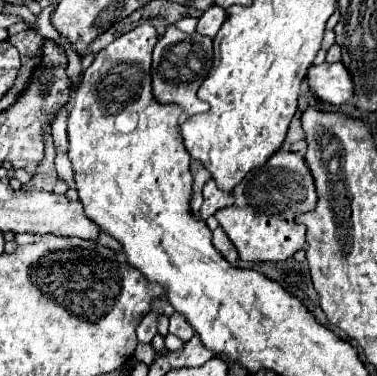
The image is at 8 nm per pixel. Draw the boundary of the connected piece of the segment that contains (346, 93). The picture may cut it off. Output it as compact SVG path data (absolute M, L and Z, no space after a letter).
M342 62L312 66L308 72L310 90L330 104L344 104L352 100L352 76L344 70Z

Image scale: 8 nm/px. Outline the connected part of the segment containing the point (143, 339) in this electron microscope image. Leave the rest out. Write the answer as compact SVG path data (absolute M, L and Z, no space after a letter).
M150 310L150 314L142 320L142 324L138 326L138 330L136 330L136 334L138 334L138 342L140 344L150 344L152 342L152 338L156 336L156 316L158 316L158 312L156 310Z

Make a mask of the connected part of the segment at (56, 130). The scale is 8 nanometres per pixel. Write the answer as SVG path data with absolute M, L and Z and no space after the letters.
M66 104L58 116L56 116L56 122L52 124L52 138L54 138L54 148L58 152L66 152L68 150L68 136L66 136L66 116L68 116L68 110L70 106Z

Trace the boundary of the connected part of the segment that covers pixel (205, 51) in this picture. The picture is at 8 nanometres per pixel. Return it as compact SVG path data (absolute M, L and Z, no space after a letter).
M168 26L166 34L158 40L152 54L152 94L160 104L180 104L188 116L206 112L210 106L198 100L196 90L208 76L212 66L212 38L204 38L202 34L186 34L176 26Z

